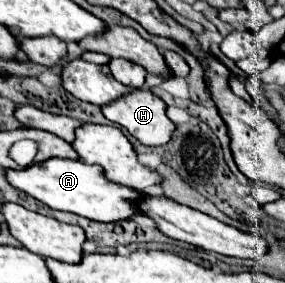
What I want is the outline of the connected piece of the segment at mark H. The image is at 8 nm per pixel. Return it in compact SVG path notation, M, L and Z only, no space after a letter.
M147 88L125 94L119 100L103 106L103 114L105 114L105 118L109 122L119 124L121 128L125 128L131 136L135 136L145 146L163 146L163 144L167 144L171 140L171 134L175 132L175 124L167 118L165 102Z

